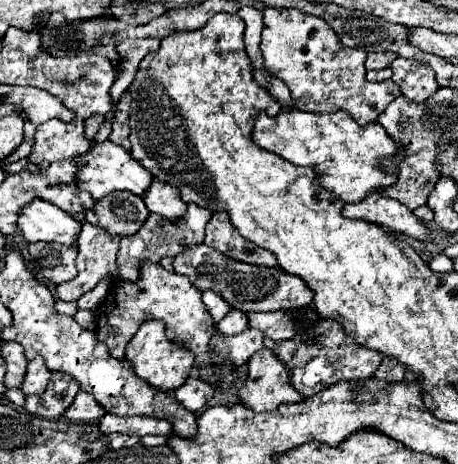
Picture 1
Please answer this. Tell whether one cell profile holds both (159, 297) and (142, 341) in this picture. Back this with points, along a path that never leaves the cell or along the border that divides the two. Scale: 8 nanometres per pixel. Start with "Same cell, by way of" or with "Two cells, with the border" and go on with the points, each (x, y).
Two cells, with the border (125, 358), (125, 350), (131, 338), (135, 336), (137, 330), (146, 321), (154, 319), (162, 320), (166, 327), (167, 338), (183, 347)

